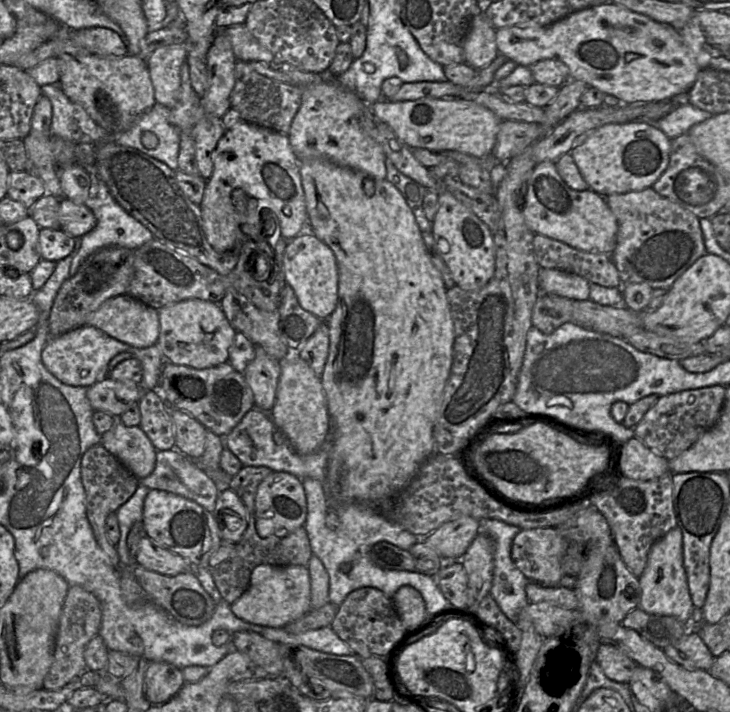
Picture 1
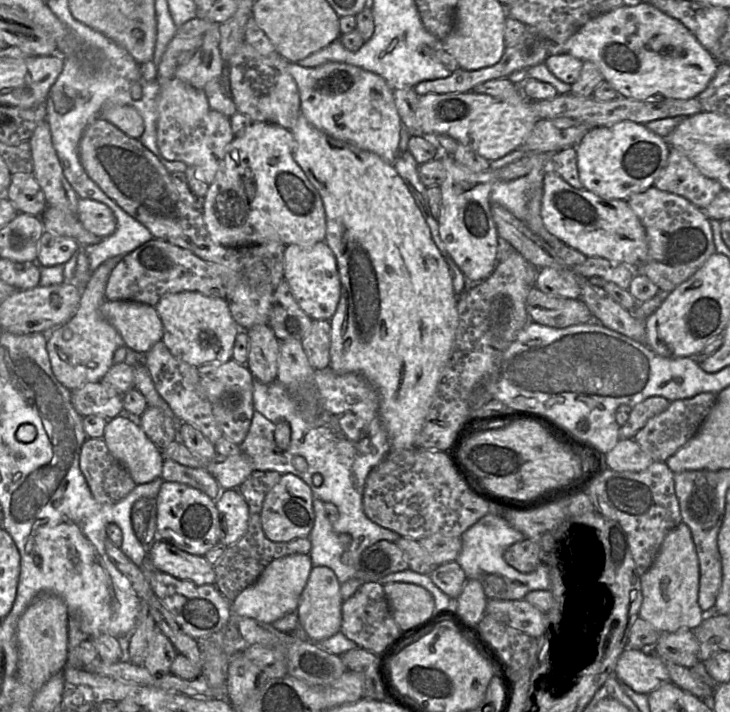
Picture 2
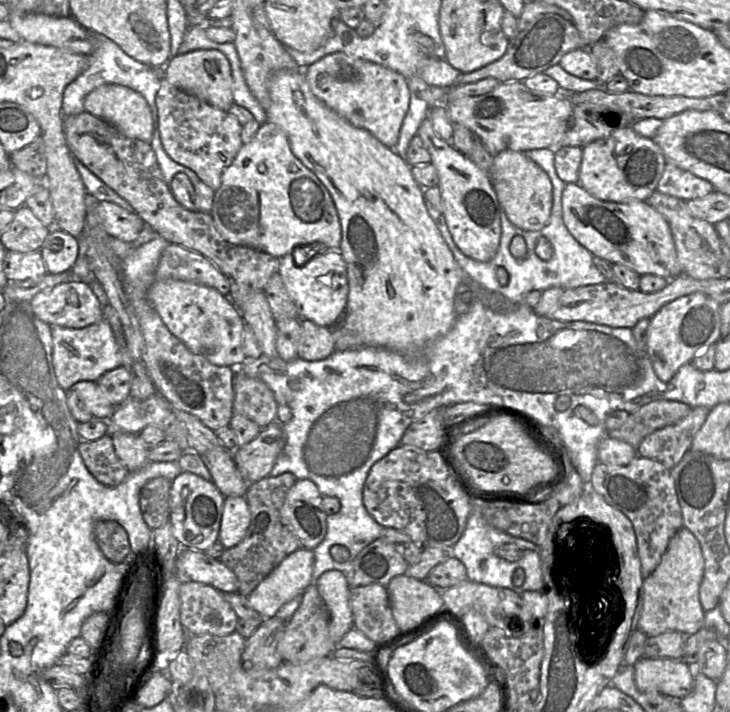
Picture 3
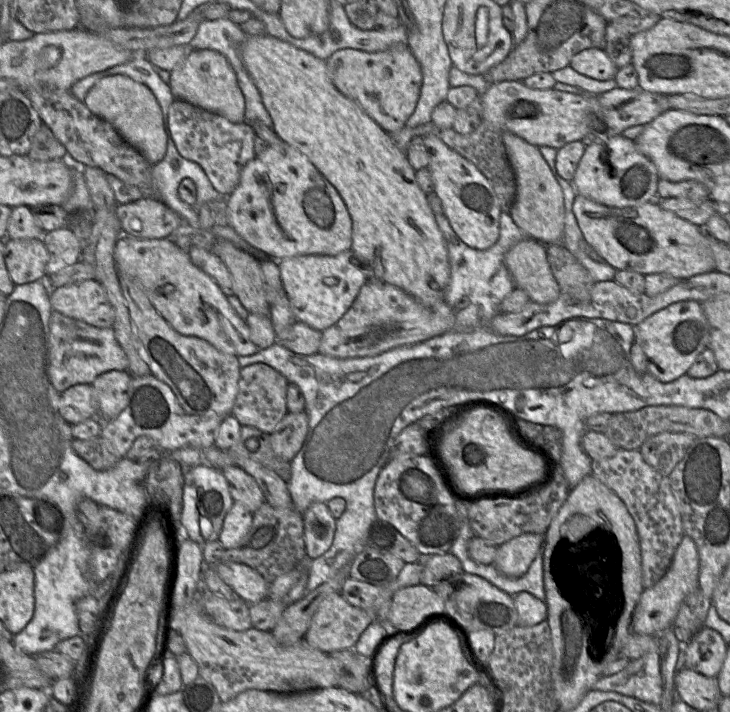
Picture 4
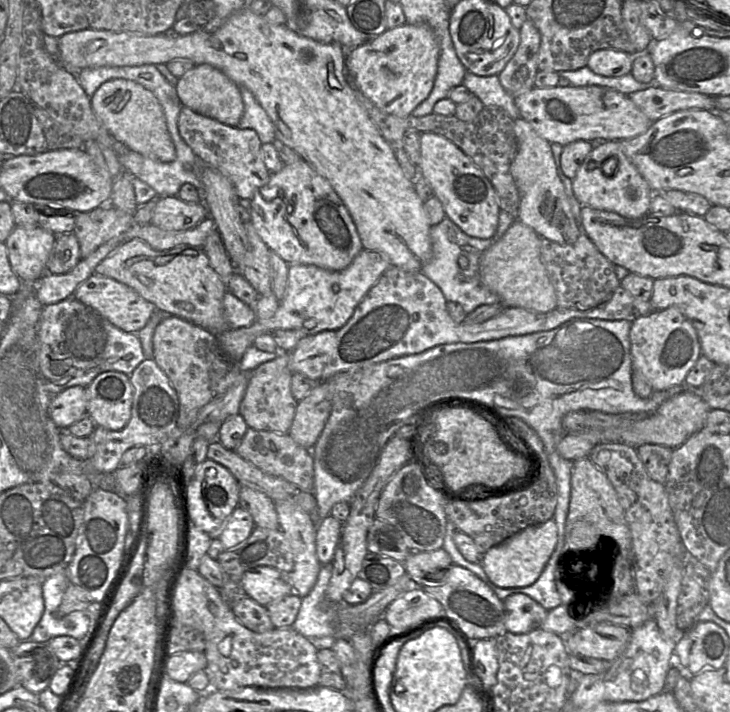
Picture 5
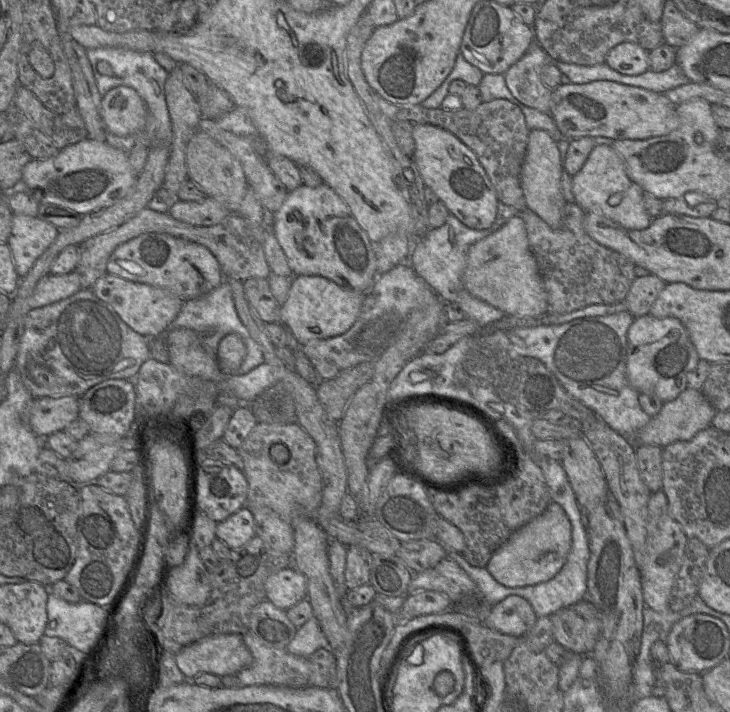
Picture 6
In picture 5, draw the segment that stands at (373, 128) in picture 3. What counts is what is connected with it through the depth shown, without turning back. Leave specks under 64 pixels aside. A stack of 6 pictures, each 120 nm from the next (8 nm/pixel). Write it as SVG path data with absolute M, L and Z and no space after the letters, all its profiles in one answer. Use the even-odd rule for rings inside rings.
M405 23L384 33L371 37L360 46L347 49L345 66L351 84L361 91L382 112L406 117L430 94L438 68L440 46L432 28L426 23Z

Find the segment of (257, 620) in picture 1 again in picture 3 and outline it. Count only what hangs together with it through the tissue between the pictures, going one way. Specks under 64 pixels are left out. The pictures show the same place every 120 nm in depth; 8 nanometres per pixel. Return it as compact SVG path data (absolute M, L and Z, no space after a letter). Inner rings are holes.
M300 548L292 552L249 594L251 607L263 619L275 616L283 604L311 584L313 567L313 550Z

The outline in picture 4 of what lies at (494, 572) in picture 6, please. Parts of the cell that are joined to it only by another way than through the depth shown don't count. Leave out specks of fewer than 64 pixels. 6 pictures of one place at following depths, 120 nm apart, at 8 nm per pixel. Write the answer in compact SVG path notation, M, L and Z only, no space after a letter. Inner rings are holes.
M522 534L497 546L493 565L507 577L521 577L543 545L544 534Z

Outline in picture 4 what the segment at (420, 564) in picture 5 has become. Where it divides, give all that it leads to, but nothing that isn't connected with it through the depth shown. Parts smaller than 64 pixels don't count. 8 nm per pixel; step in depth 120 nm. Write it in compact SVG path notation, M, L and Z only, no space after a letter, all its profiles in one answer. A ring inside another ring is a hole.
M450 552L421 556L423 571L420 583L434 587L439 582L463 572L459 559Z

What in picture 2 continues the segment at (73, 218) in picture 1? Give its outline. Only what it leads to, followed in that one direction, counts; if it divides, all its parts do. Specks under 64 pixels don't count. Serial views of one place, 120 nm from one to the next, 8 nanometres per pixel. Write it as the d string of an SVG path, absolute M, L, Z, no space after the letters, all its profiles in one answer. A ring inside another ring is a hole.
M80 198L76 216L85 230L101 238L113 234L116 230L113 212L108 206L98 201Z

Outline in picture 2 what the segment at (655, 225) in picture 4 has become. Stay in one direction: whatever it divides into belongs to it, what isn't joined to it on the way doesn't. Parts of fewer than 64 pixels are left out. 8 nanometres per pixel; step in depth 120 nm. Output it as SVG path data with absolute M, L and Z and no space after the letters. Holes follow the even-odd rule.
M551 169L546 170L543 179L541 217L550 234L588 257L622 263L634 271L646 261L646 231L626 200L606 199L574 188Z

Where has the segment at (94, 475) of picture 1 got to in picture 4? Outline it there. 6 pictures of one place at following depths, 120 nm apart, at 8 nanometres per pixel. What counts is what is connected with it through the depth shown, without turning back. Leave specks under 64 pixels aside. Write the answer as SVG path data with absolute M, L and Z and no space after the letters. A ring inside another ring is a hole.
M101 436L89 440L73 439L72 448L80 458L97 471L109 470L121 459L117 457L112 445Z

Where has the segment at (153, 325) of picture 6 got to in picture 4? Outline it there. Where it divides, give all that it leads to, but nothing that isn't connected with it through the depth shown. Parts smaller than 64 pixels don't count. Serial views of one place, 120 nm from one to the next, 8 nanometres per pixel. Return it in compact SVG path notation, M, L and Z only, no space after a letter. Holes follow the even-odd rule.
M95 279L53 289L49 295L54 311L99 328L112 328L114 310L103 286Z

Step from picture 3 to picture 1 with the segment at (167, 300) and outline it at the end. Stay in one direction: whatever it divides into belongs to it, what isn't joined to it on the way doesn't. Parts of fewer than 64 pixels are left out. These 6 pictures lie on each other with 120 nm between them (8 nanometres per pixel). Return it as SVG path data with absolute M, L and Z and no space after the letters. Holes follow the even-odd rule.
M187 299L158 309L160 331L157 343L165 360L175 365L204 369L228 362L237 330L230 324L219 303Z

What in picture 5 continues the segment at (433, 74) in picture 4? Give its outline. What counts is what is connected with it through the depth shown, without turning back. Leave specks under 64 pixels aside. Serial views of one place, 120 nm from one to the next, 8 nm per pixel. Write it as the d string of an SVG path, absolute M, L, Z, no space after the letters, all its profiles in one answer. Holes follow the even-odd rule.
M446 32L446 39L437 39L440 46L437 74L429 96L420 103L411 113L415 117L422 117L433 113L434 105L441 99L449 97L456 86L463 83L467 72L455 51L450 32Z

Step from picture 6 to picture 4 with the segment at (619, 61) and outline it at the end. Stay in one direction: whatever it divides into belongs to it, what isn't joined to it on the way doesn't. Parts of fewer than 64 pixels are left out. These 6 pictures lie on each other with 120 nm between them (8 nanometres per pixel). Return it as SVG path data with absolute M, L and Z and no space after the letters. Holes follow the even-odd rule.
M588 48L575 54L569 66L582 75L600 81L612 79L618 71L607 53L599 48Z

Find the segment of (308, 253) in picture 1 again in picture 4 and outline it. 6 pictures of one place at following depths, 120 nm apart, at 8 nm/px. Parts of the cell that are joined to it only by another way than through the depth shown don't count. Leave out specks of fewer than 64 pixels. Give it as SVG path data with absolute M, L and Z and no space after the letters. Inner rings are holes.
M351 250L335 256L289 257L278 260L277 263L295 319L321 332L345 314L361 287L369 280L369 269L357 260Z

